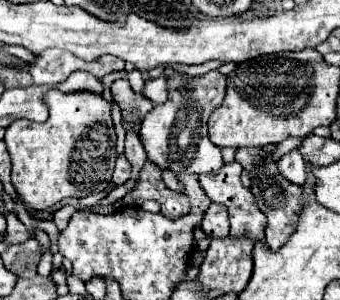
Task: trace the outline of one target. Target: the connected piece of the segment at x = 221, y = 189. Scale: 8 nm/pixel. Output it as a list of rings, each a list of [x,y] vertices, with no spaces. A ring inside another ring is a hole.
[[[233,161],[229,165],[223,165],[217,175],[201,175],[201,187],[203,187],[203,191],[209,195],[209,199],[213,203],[221,203],[221,205],[227,207],[229,221],[231,221],[231,237],[233,239],[247,237],[251,241],[261,241],[263,245],[267,245],[265,239],[263,239],[263,227],[267,227],[267,219],[259,211],[253,193],[247,187],[243,187],[243,183],[241,183],[241,171],[243,171],[241,165]]]

